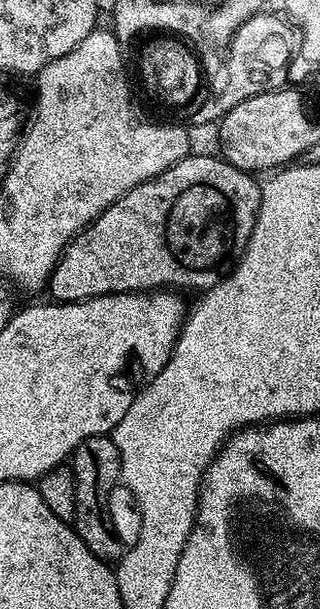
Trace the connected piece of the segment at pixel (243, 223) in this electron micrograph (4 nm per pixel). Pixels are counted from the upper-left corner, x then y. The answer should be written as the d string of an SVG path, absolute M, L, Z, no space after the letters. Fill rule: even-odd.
M189 154L179 160L174 166L167 168L162 174L134 186L122 198L118 198L105 210L105 212L93 220L87 228L83 228L79 234L64 247L60 260L54 266L52 277L49 278L46 288L52 291L51 299L56 302L75 302L77 300L90 300L94 296L105 296L115 292L154 292L157 290L185 290L184 288L200 288L207 290L218 281L223 280L240 260L241 254L246 250L250 242L250 234L254 230L254 222L258 218L260 209L260 189L257 177L251 172L243 172L242 169L229 164L227 160L216 156L196 156Z

